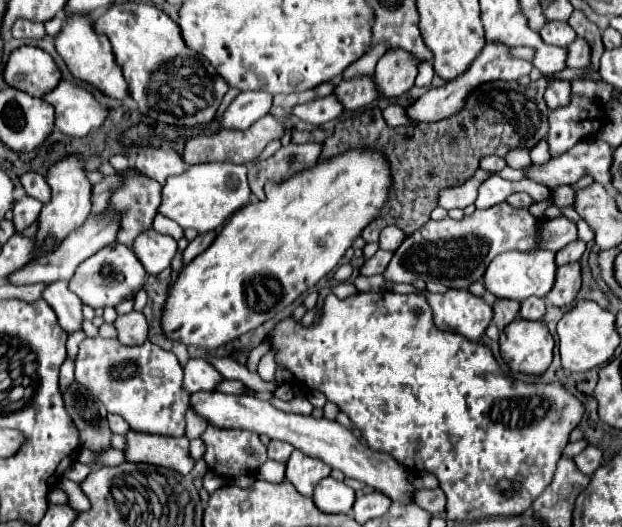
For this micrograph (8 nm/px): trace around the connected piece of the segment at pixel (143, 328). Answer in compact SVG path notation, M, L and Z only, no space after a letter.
M128 312L128 314L120 314L114 322L116 330L118 330L118 340L122 344L128 346L136 346L136 344L144 344L144 340L148 340L148 324L142 312Z

